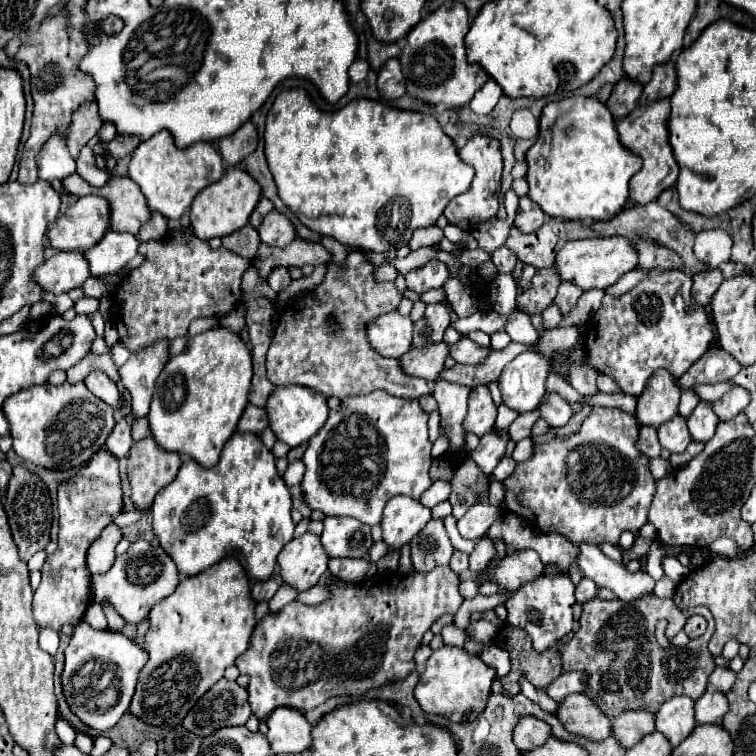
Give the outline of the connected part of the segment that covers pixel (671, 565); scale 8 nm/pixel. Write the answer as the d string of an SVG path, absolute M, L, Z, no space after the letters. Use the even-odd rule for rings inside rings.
M666 556L664 562L662 562L662 568L664 568L664 572L670 576L670 580L674 584L680 584L690 574L690 568L682 566L676 556Z

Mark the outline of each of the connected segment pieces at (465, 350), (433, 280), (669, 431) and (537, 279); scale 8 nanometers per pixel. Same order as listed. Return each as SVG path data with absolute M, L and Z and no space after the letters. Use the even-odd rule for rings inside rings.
M462 336L454 346L450 346L450 356L460 362L460 364L478 364L484 362L490 356L492 348L482 348L476 342L472 342L470 338Z
M430 260L424 266L410 270L406 274L406 284L408 284L408 290L422 294L432 288L442 288L448 278L450 278L448 268L440 260Z
M674 416L672 420L664 422L658 428L658 438L660 438L662 448L666 448L670 452L686 450L686 446L692 442L688 426L686 426L686 418L684 416Z
M554 266L546 270L538 270L532 278L532 284L528 290L524 290L518 296L518 306L526 312L542 312L548 304L552 304L556 290L560 286L558 274L554 274Z

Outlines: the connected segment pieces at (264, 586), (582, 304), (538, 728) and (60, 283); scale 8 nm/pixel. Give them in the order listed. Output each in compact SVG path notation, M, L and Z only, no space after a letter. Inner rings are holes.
M274 574L274 576L270 576L268 580L264 580L264 582L254 582L252 584L252 598L256 600L256 602L260 602L260 600L270 600L274 594L276 594L276 590L280 588L280 580L278 580L278 576Z
M586 290L580 298L578 298L578 306L574 306L574 314L564 314L562 322L558 326L578 326L578 324L586 324L588 318L592 318L592 314L598 310L600 300L604 298L604 290Z
M534 716L520 718L514 728L514 744L522 752L528 752L528 750L542 746L550 736L552 736L550 726L544 720L538 720Z
M58 252L36 268L34 278L44 290L62 294L90 278L90 266L84 252Z

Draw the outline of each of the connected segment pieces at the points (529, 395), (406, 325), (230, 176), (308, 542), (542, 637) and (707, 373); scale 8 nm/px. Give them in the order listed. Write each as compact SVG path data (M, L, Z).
M522 352L500 374L502 402L518 412L530 412L546 394L546 380L552 372L552 358L538 352Z
M388 312L368 324L368 340L378 354L398 360L412 350L412 330L410 316Z
M240 168L226 170L222 180L214 182L212 186L206 186L206 190L202 190L202 194L198 194L198 198L194 198L192 208L190 208L190 222L192 222L194 234L200 240L208 240L214 236L222 238L226 234L232 234L234 230L244 228L248 224L248 218L250 218L252 210L256 208L260 196L262 196L260 184L246 170L240 170Z
M306 532L288 542L288 546L278 554L280 578L296 590L308 590L328 570L328 560L320 536Z
M560 574L556 578L550 576L538 576L534 582L526 582L522 588L506 592L506 622L510 626L526 630L526 634L532 638L532 644L538 652L548 650L552 644L562 640L568 632L572 632L572 606L576 604L574 598L574 584L566 574Z
M710 348L700 360L696 360L680 378L682 388L694 388L698 384L710 384L710 382L724 382L732 380L732 376L742 366L722 348Z

